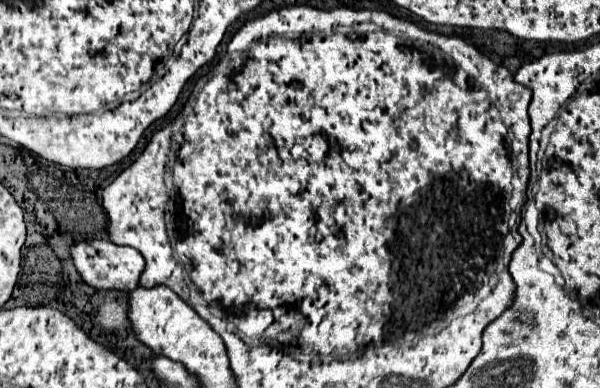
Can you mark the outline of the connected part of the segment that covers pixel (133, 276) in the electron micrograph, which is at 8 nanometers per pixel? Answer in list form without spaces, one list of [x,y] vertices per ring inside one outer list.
[[[85,240],[71,248],[71,258],[81,274],[81,278],[99,290],[135,290],[139,286],[139,276],[143,272],[145,260],[139,252],[127,246],[111,244],[109,240]]]

